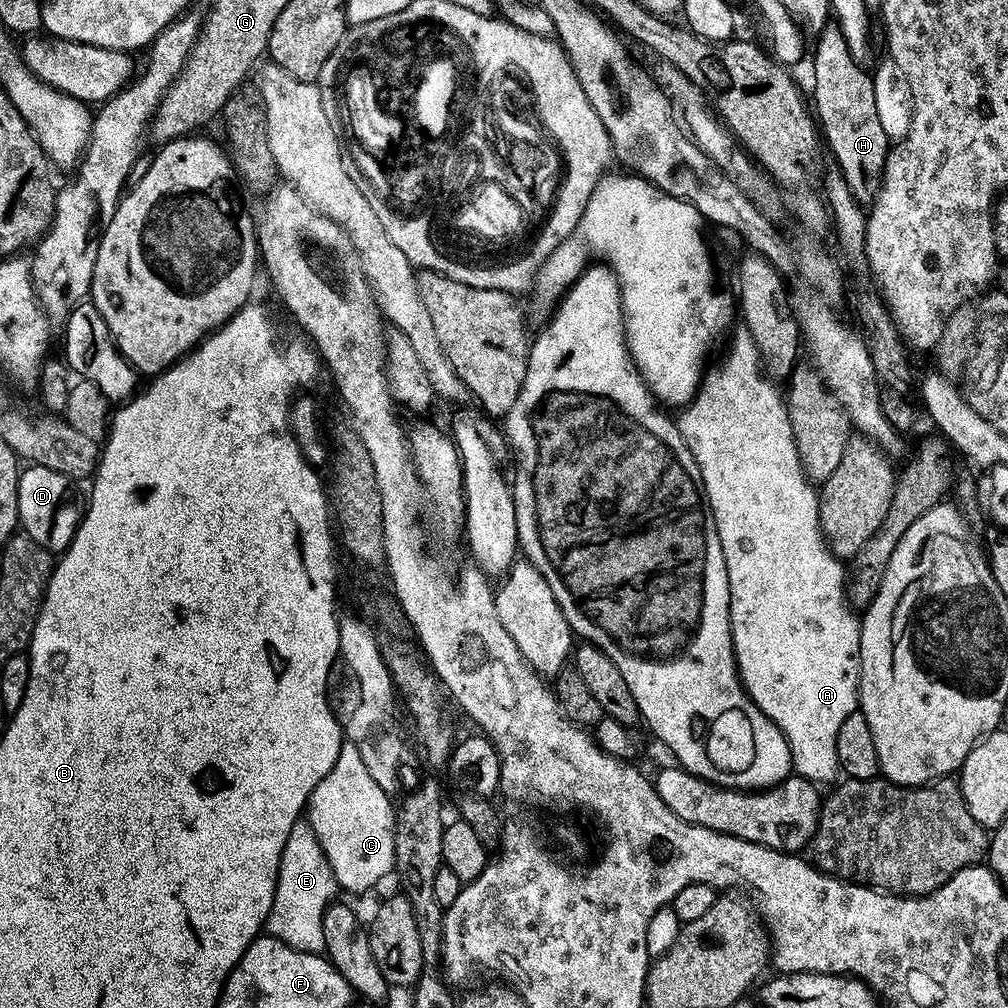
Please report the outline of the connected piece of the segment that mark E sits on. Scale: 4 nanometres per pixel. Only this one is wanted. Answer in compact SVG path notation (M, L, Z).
M297 822L286 838L286 846L280 855L278 882L274 890L274 906L270 906L267 935L286 942L299 952L324 952L322 918L328 905L337 899L338 885L330 862L307 822Z

